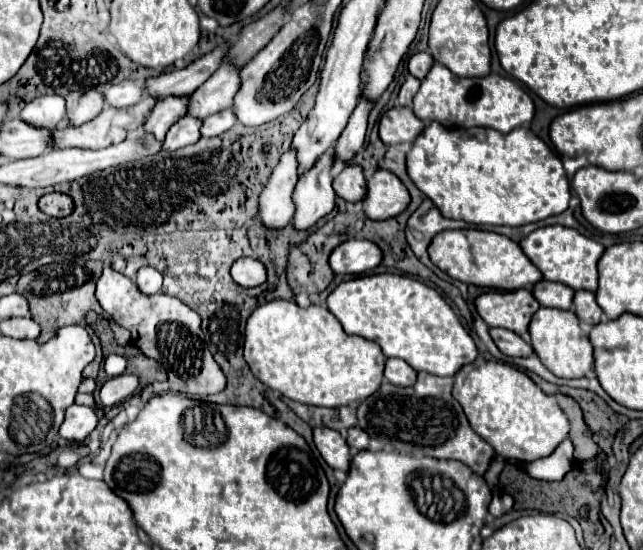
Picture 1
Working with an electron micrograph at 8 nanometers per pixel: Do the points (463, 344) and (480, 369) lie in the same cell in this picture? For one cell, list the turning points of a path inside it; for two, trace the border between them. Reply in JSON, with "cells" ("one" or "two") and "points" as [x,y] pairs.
{"cells":"two","points":[[454,378],[456,376],[456,373],[458,373],[458,371],[462,367],[464,367],[464,365],[467,365],[468,363],[473,363],[479,357]]}

